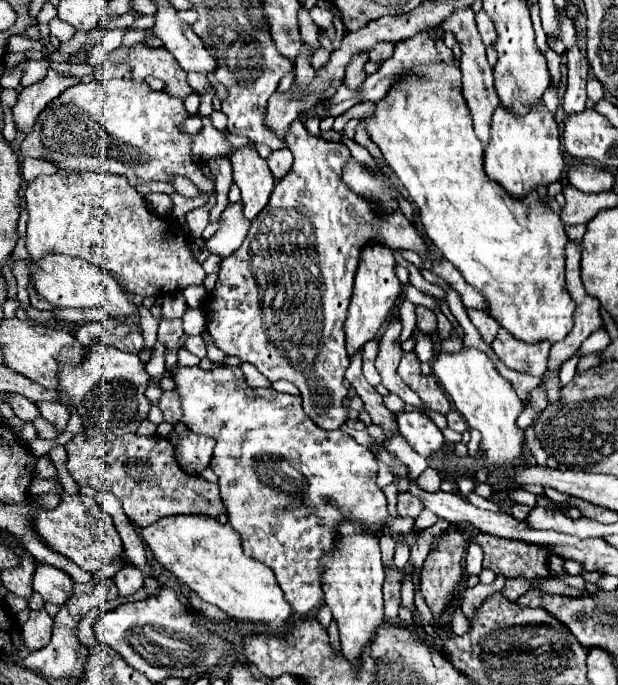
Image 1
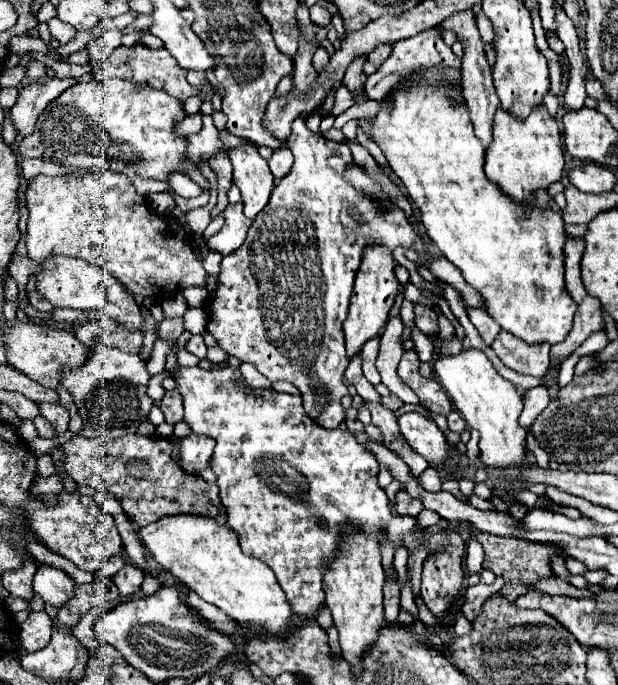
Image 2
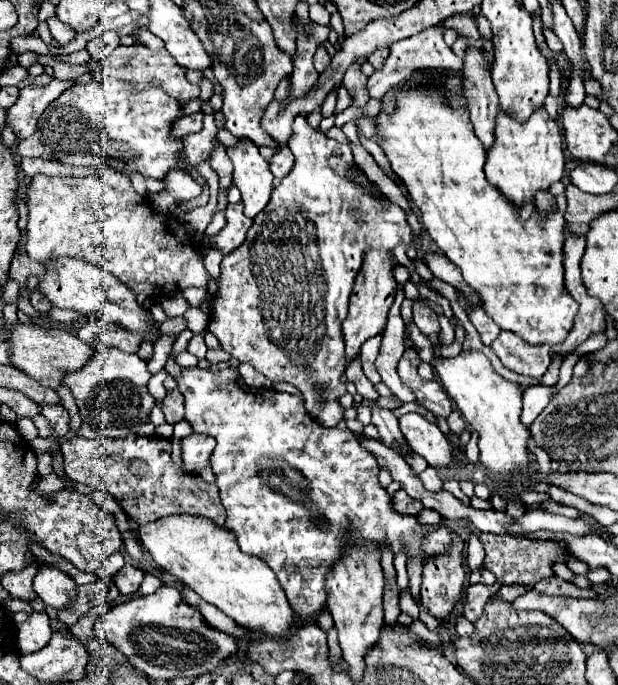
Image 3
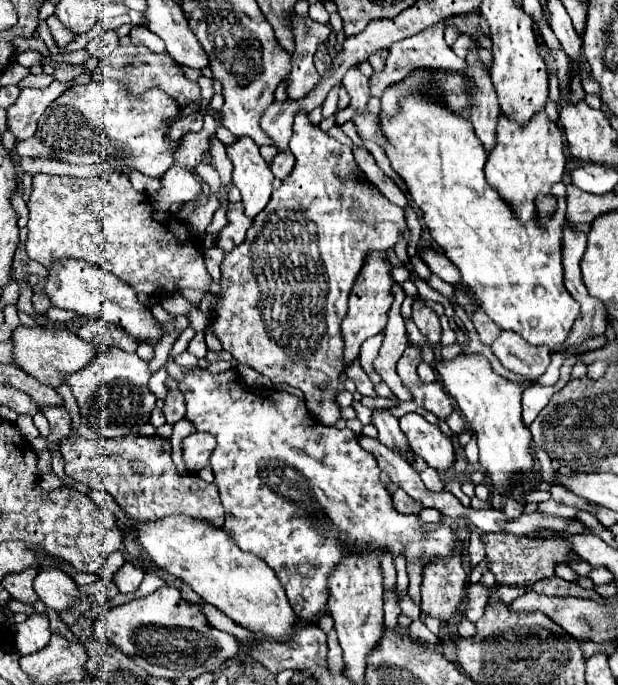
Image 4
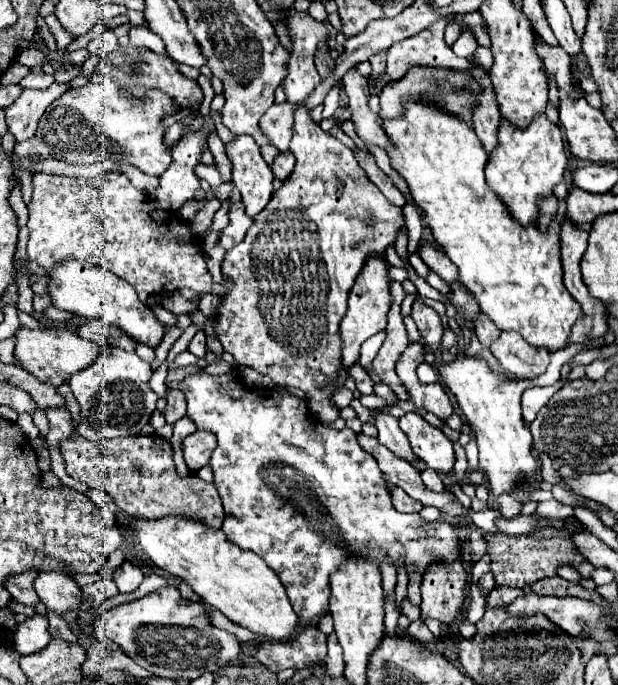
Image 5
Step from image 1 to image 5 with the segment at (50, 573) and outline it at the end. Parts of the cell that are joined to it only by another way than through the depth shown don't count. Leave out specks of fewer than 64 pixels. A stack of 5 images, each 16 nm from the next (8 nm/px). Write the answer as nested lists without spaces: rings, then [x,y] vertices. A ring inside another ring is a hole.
[[[44,572],[36,578],[36,594],[46,604],[48,610],[64,616],[76,610],[82,602],[82,588],[74,578],[64,576],[62,572]]]

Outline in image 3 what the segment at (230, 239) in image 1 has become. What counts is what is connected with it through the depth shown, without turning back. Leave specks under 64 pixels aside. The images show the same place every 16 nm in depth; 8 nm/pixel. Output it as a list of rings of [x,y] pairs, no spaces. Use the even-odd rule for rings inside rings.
[[[242,202],[228,204],[228,208],[226,208],[226,220],[228,222],[222,228],[222,232],[212,238],[212,246],[220,248],[224,254],[228,254],[230,250],[238,248],[244,242],[248,228],[252,226],[252,220],[244,216]]]

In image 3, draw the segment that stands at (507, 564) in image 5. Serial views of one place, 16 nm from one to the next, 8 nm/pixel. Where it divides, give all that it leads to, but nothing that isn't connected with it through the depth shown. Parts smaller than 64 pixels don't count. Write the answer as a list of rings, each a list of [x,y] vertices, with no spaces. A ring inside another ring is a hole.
[[[482,534],[480,536],[486,548],[486,568],[494,572],[502,584],[520,584],[520,586],[534,586],[542,578],[554,576],[554,562],[562,560],[568,562],[572,556],[568,546],[560,540],[532,540],[526,536],[512,536],[512,534]]]

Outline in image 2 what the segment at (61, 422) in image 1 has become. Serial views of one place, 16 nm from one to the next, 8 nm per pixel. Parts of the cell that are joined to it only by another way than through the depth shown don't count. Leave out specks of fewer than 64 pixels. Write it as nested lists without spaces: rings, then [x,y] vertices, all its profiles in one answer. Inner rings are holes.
[[[42,404],[40,406],[40,414],[52,424],[52,428],[56,430],[56,436],[62,436],[68,432],[68,410],[62,404]]]

